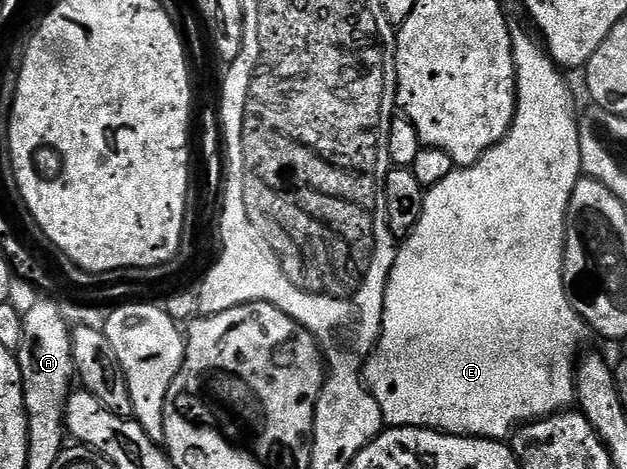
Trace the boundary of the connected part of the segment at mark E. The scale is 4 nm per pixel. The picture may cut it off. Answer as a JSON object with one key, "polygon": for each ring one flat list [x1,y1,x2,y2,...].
{"polygon":[[517,27,511,32,513,65,517,71,517,112,513,115,509,132,495,147,487,150,479,162,470,168,458,167,447,174,443,182,426,191,421,220,400,241,397,257,389,271,381,336,363,365,363,379,375,402,379,402,382,421,390,428,433,428,436,432,446,432,452,436,481,436,484,440,504,441,518,426,530,420,539,420,542,416,552,416,574,403,575,361,582,351,581,343,585,340,587,325,575,306,571,306,565,289,565,275,561,271,565,265,567,210,577,181,583,176,579,158,579,120,576,115,573,117,573,96,560,76,562,73,558,65,553,63,552,56,538,43,534,33,530,32]]}

